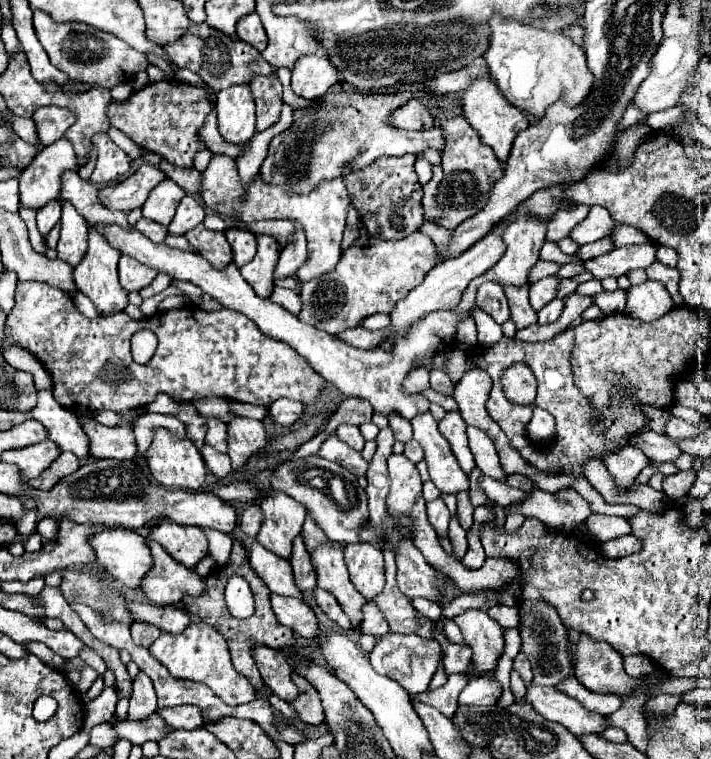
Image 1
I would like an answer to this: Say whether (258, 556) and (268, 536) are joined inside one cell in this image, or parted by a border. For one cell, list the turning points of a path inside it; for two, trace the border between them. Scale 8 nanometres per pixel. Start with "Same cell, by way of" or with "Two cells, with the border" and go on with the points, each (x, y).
Two cells, with the border (256, 539), (258, 540), (258, 543), (261, 543), (265, 548), (268, 548), (271, 552), (276, 552), (279, 556), (289, 559)

